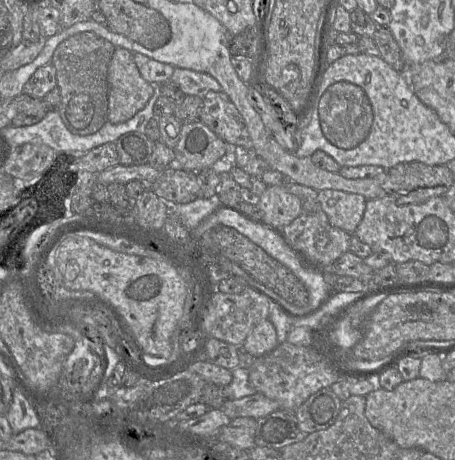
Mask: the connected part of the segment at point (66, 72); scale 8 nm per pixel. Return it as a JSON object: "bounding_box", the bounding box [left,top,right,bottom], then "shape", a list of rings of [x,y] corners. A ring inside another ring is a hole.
{"bounding_box":[51,32,115,135],"shape":[[[80,32],[62,41],[55,49],[51,64],[56,71],[56,84],[60,91],[59,115],[67,129],[76,135],[96,133],[106,122],[108,113],[107,67],[115,47],[92,32]]]}

